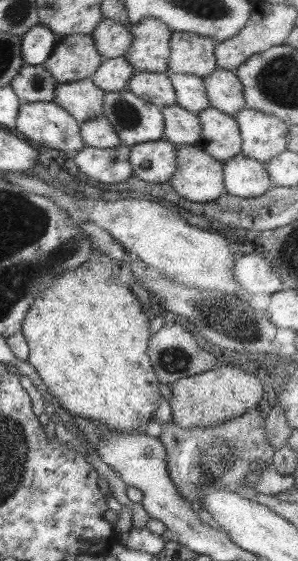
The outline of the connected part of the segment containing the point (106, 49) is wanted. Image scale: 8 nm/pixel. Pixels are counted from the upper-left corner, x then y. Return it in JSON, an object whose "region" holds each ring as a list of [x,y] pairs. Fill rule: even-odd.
{"region":[[[104,16],[92,30],[95,50],[104,59],[123,56],[131,44],[131,35],[118,17]]]}

